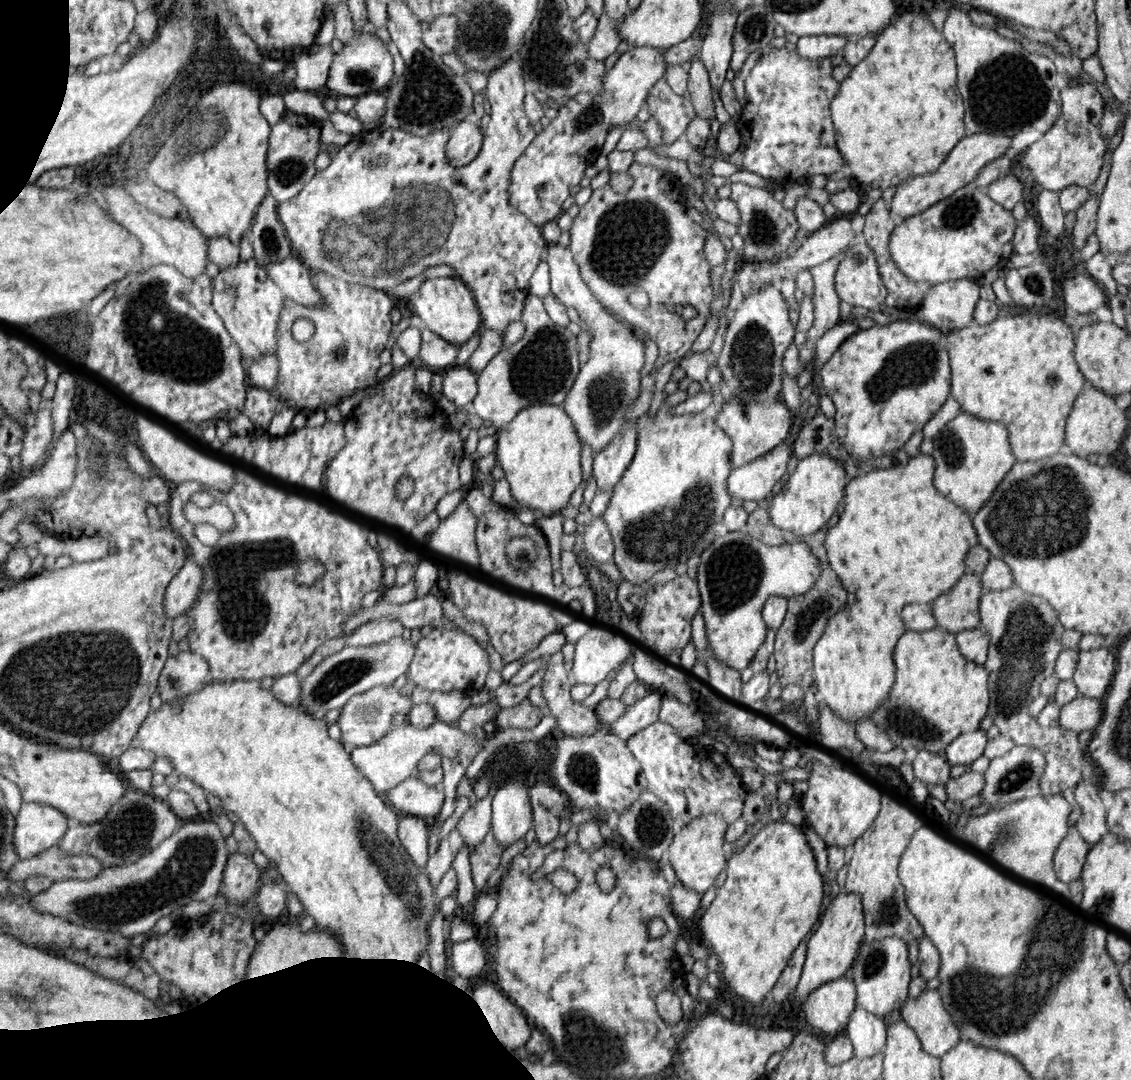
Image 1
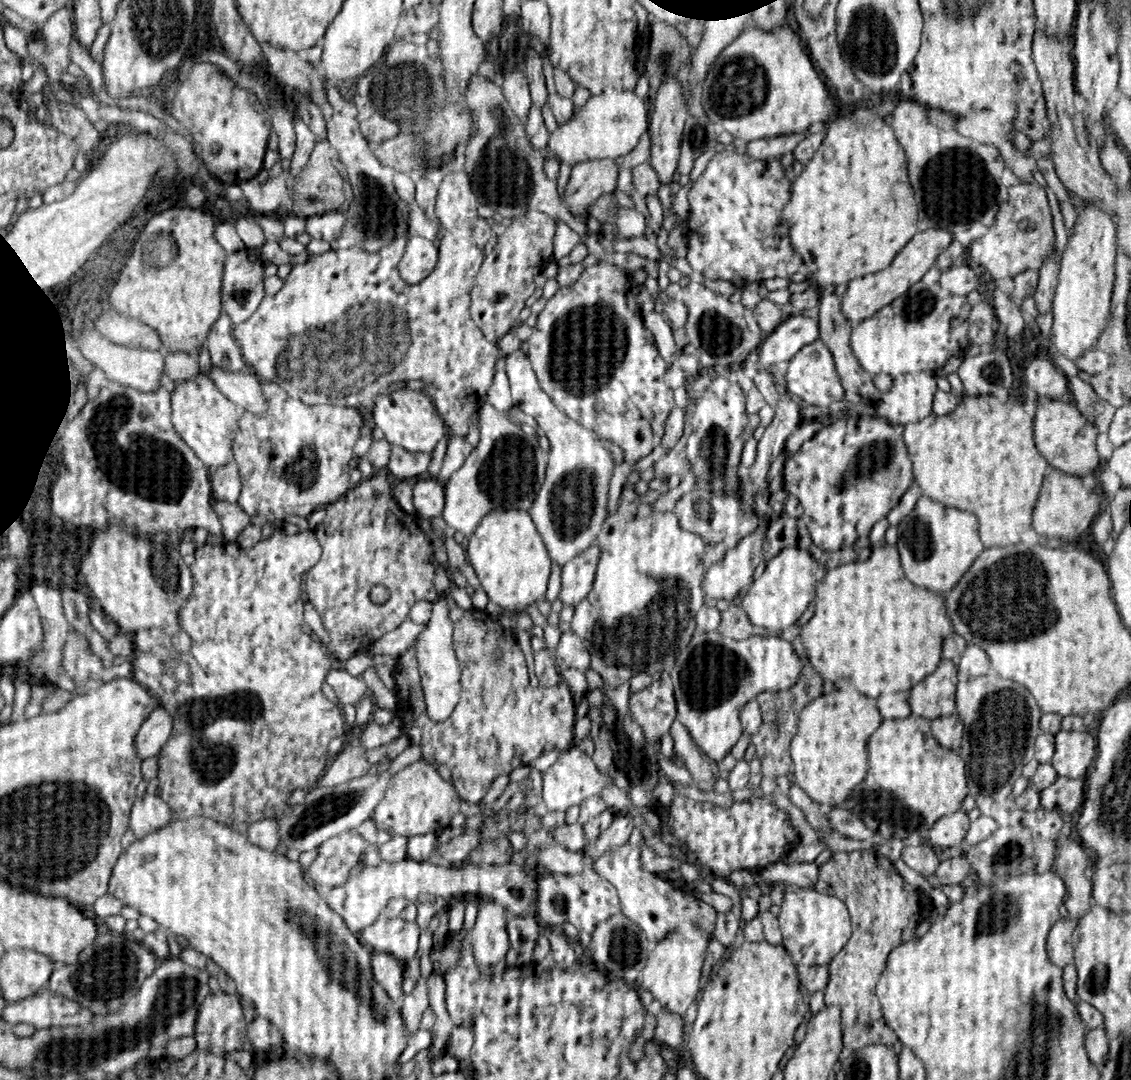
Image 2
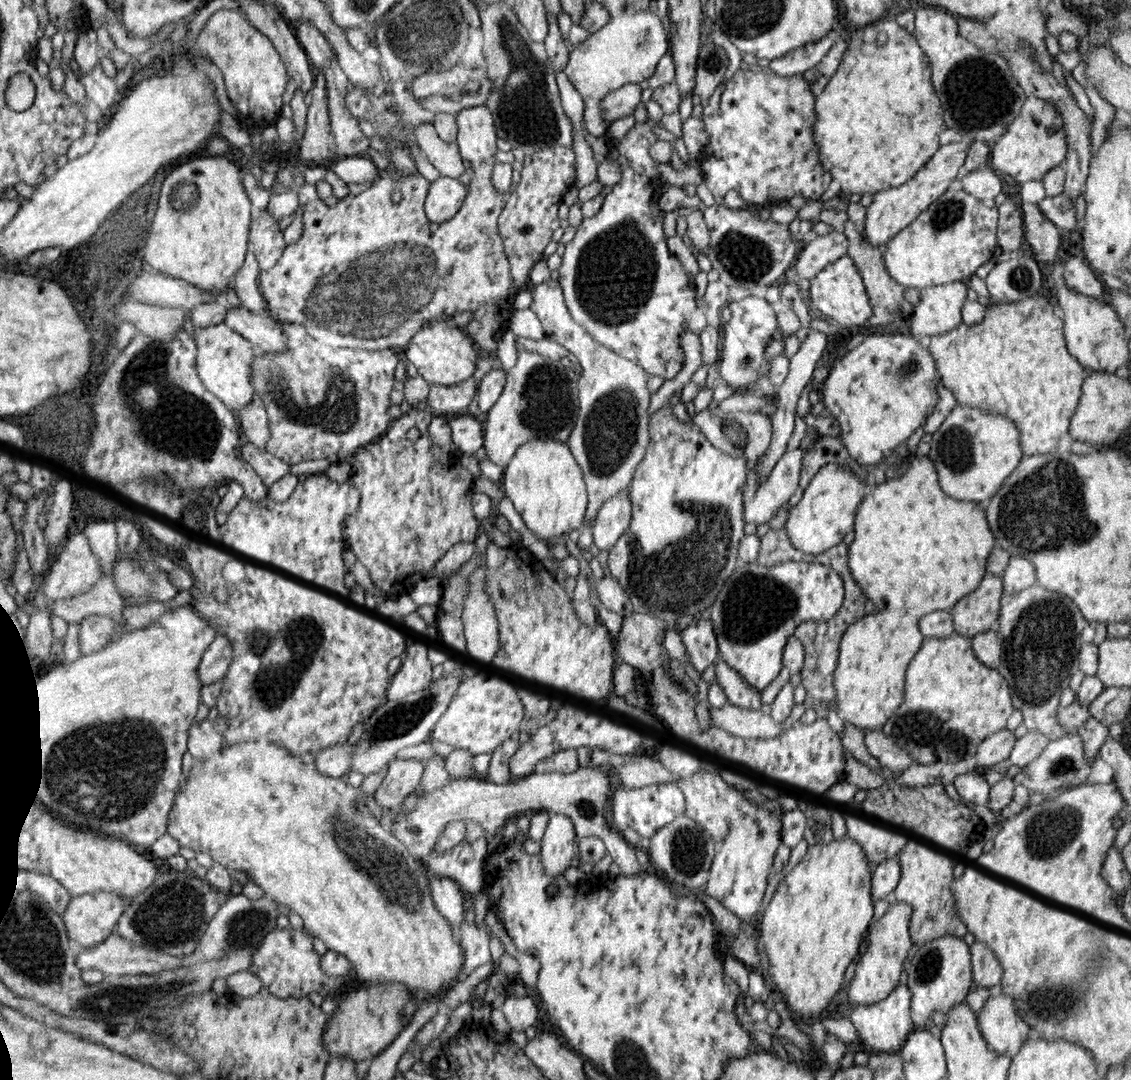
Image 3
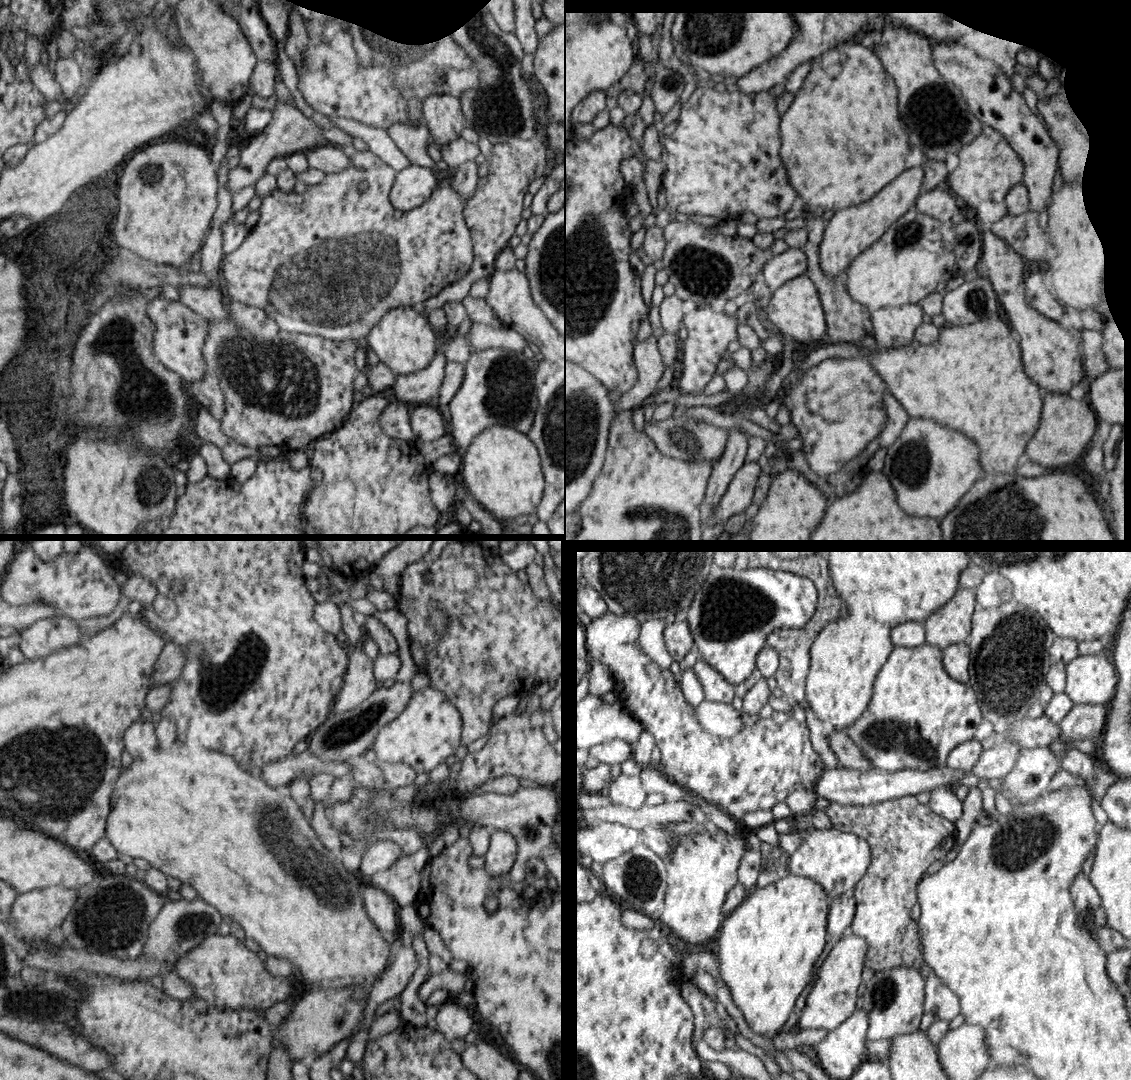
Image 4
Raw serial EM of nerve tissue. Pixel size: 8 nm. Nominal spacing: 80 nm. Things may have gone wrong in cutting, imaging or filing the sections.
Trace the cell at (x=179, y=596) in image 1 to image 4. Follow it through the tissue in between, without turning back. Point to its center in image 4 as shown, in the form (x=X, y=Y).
(x=174, y=661)

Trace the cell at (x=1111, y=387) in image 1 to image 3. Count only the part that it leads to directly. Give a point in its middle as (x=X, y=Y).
(x=1094, y=334)

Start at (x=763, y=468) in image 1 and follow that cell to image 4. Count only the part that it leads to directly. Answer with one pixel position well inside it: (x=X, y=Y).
(x=741, y=491)

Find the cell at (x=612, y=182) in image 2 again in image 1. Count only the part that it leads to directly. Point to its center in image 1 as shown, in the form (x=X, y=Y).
(x=542, y=180)

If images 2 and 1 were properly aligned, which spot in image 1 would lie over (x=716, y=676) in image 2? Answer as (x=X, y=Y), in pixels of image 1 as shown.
(x=745, y=574)

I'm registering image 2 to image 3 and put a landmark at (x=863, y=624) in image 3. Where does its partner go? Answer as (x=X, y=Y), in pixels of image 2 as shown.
(x=824, y=697)

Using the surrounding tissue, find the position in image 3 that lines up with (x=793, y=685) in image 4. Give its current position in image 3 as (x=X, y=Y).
(x=823, y=679)

